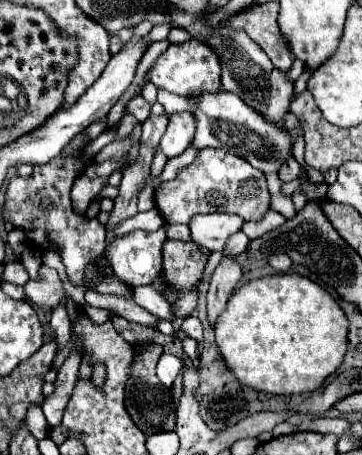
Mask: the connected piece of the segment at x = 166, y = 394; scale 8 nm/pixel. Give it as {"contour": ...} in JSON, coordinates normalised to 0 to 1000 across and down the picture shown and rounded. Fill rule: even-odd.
{"contour":[[[395,756],[395,760],[373,760],[378,765],[378,800],[367,800],[367,826],[356,831],[356,844],[345,853],[345,892],[351,905],[362,910],[367,927],[390,941],[390,949],[412,954],[434,954],[434,949],[472,949],[483,945],[483,879],[478,879],[478,862],[450,848],[439,840],[439,831],[428,826],[428,800],[450,774],[445,760],[434,756]]]}

